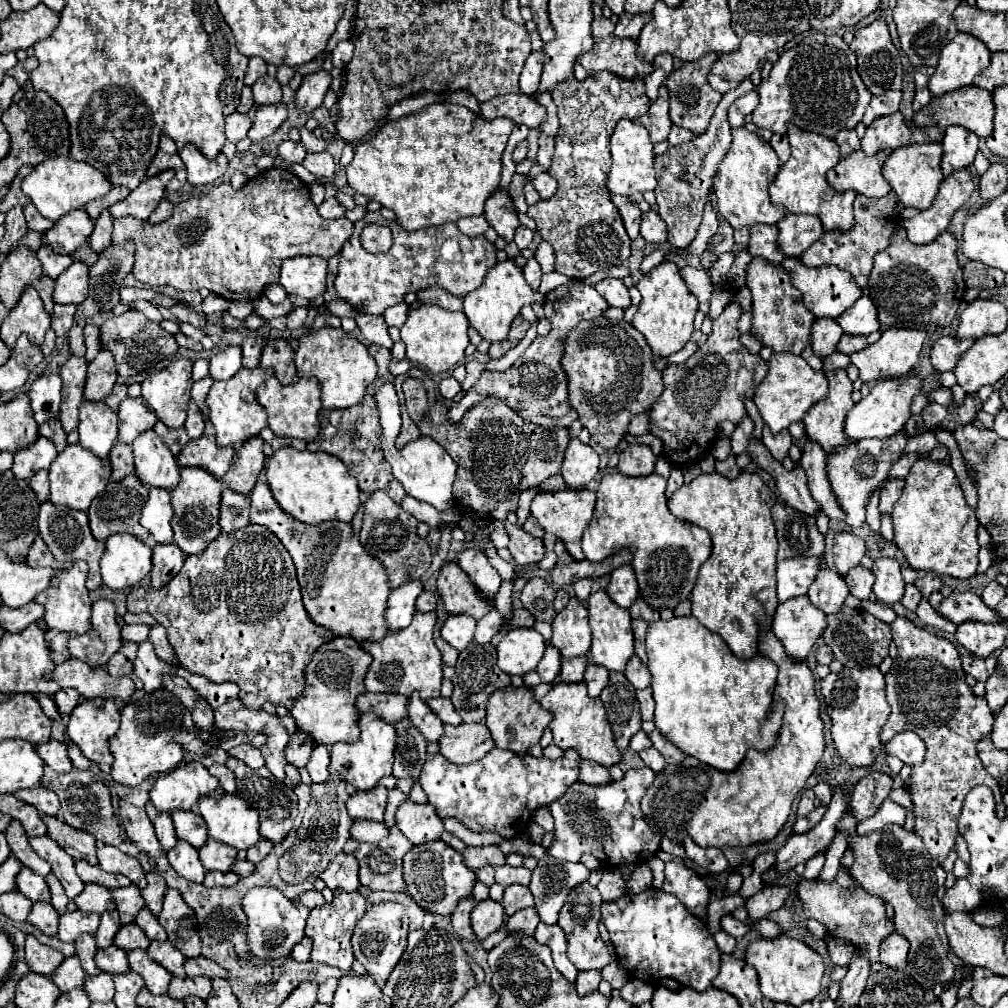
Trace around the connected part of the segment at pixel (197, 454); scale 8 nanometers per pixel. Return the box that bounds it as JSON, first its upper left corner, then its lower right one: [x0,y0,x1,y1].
[177,420,235,480]

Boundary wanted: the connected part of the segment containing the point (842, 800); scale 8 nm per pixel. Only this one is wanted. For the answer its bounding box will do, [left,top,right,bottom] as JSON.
[773,786,849,874]

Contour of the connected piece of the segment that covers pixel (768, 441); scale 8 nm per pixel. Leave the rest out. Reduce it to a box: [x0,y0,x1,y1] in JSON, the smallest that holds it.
[763,426,791,462]

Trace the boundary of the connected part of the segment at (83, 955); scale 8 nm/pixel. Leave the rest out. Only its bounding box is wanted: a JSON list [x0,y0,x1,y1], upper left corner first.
[75,934,101,974]

